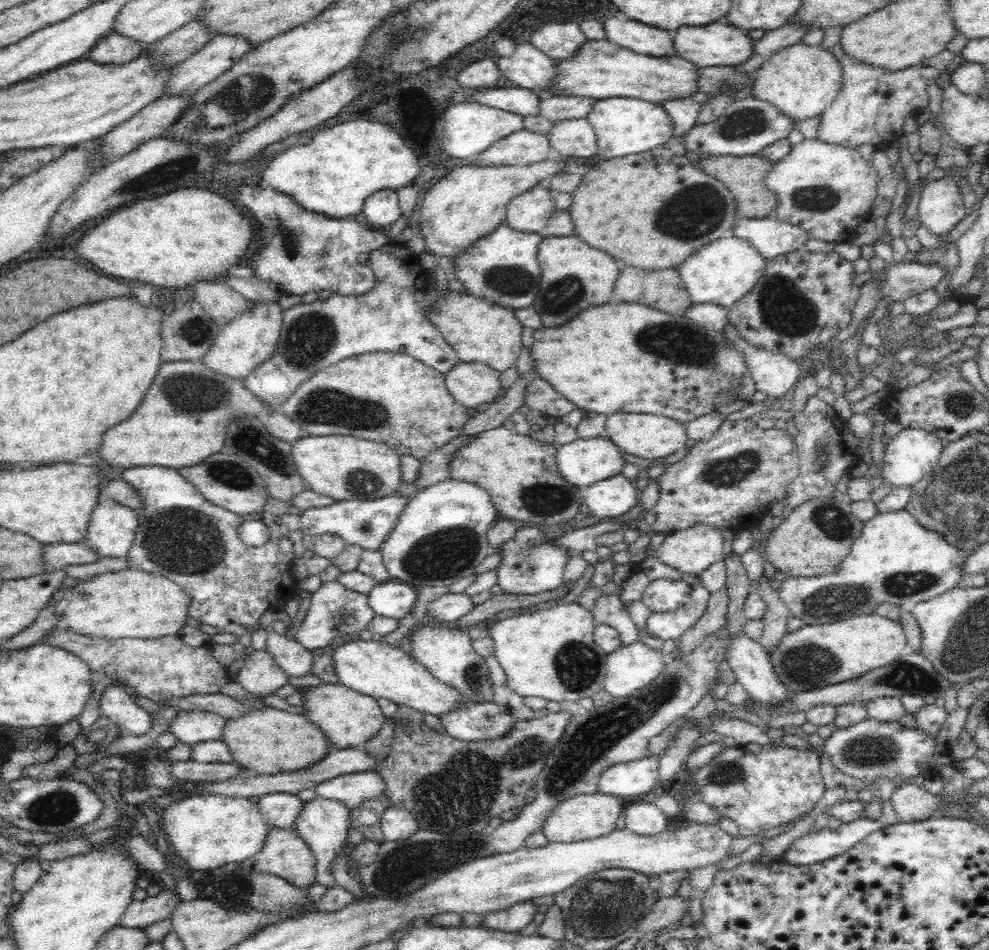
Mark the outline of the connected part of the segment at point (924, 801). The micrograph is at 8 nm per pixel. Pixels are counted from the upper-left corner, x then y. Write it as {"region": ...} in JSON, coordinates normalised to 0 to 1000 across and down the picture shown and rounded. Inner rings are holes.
{"region":[[[922,823],[909,825],[899,843],[908,863],[916,866],[939,862],[951,848],[950,837],[940,836]]]}

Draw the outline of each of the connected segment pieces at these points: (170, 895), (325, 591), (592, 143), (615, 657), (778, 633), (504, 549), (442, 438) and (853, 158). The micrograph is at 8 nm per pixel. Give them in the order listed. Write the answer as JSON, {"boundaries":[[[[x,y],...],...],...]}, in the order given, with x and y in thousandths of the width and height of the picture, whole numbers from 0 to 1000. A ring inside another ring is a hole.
{"boundaries":[[[[165,934],[160,943],[142,949],[133,948],[121,965],[120,973],[129,977],[146,978],[156,971],[172,966],[181,948],[179,939]]],[[[341,611],[327,613],[322,621],[314,625],[311,646],[299,663],[300,676],[314,685],[316,683],[334,684],[350,676],[364,674],[371,668],[371,659],[380,648],[371,632],[371,625],[352,621]]],[[[594,124],[559,128],[553,142],[556,155],[565,165],[599,166],[605,162],[603,139]]],[[[649,675],[615,687],[610,725],[620,735],[639,732],[658,720],[671,703],[670,688]]],[[[772,602],[768,605],[765,622],[776,636],[771,651],[772,665],[768,669],[767,678],[776,688],[779,688],[789,678],[789,674],[795,669],[796,655],[800,645],[787,627],[787,619],[781,619]]],[[[532,552],[522,556],[521,566],[509,571],[504,581],[508,583],[508,589],[501,598],[502,613],[508,623],[525,626],[543,626],[565,618],[568,615],[570,596],[576,587],[574,583],[579,582],[566,574],[562,576],[542,553]]],[[[374,371],[356,374],[344,379],[315,398],[307,400],[299,413],[284,425],[282,433],[305,452],[308,457],[320,459],[354,458],[368,463],[389,467],[404,479],[415,479],[423,484],[435,476],[452,468],[465,459],[473,442],[473,429],[453,413],[450,394],[427,383],[413,373],[403,371]]],[[[813,146],[809,152],[802,154],[797,164],[786,169],[781,179],[775,183],[774,195],[785,202],[787,217],[782,225],[789,234],[797,234],[814,242],[818,251],[833,253],[834,255],[849,255],[853,253],[851,244],[861,242],[861,232],[874,225],[880,228],[883,213],[888,206],[888,182],[882,173],[876,171],[866,157],[835,152],[826,146]]]]}

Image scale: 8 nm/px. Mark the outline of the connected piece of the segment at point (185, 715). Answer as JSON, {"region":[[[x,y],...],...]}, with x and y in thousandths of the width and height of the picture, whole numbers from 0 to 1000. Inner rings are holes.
{"region":[[[180,748],[171,762],[171,768],[190,784],[202,783],[211,779],[223,779],[224,767],[230,757],[210,748]]]}

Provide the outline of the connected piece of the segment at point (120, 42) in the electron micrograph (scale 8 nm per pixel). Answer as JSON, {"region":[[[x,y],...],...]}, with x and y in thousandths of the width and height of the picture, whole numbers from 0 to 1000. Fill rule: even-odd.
{"region":[[[111,34],[89,54],[89,61],[104,68],[124,68],[137,62],[146,49],[133,40]]]}

